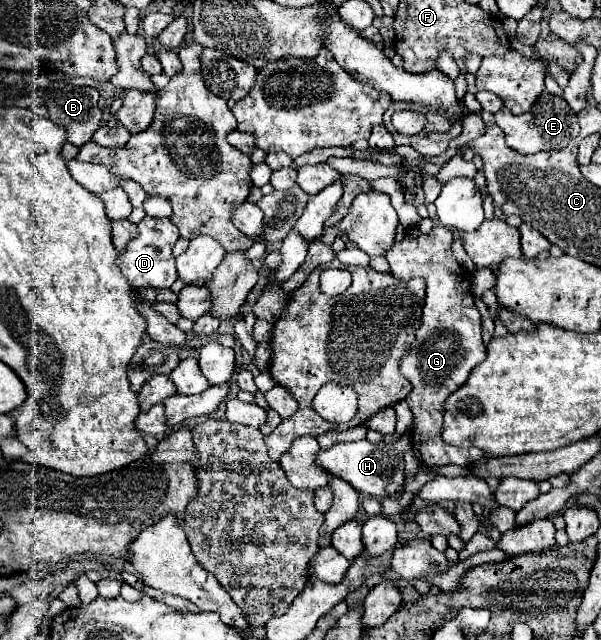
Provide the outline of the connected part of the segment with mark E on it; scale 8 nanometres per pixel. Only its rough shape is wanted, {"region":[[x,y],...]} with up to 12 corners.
{"region":[[542,92],[528,114],[496,112],[520,154],[560,150],[580,130],[566,100]]}

